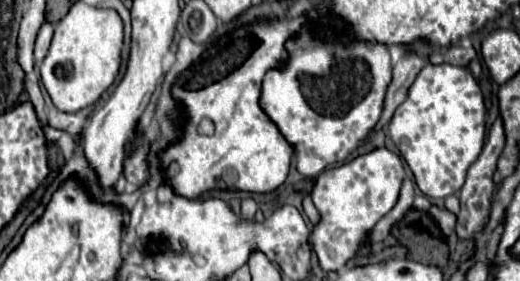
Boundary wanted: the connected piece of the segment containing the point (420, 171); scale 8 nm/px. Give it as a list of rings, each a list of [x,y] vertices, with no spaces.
[[[441,63],[427,65],[417,75],[407,99],[397,107],[389,123],[389,135],[413,171],[421,193],[439,199],[455,195],[463,187],[469,165],[483,149],[485,123],[487,109],[483,93],[471,71]]]

